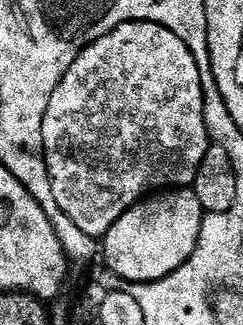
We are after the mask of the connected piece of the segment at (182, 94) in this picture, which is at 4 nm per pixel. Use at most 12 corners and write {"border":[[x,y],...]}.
{"border":[[122,22],[55,88],[55,204],[104,239],[211,145],[195,56]]}

